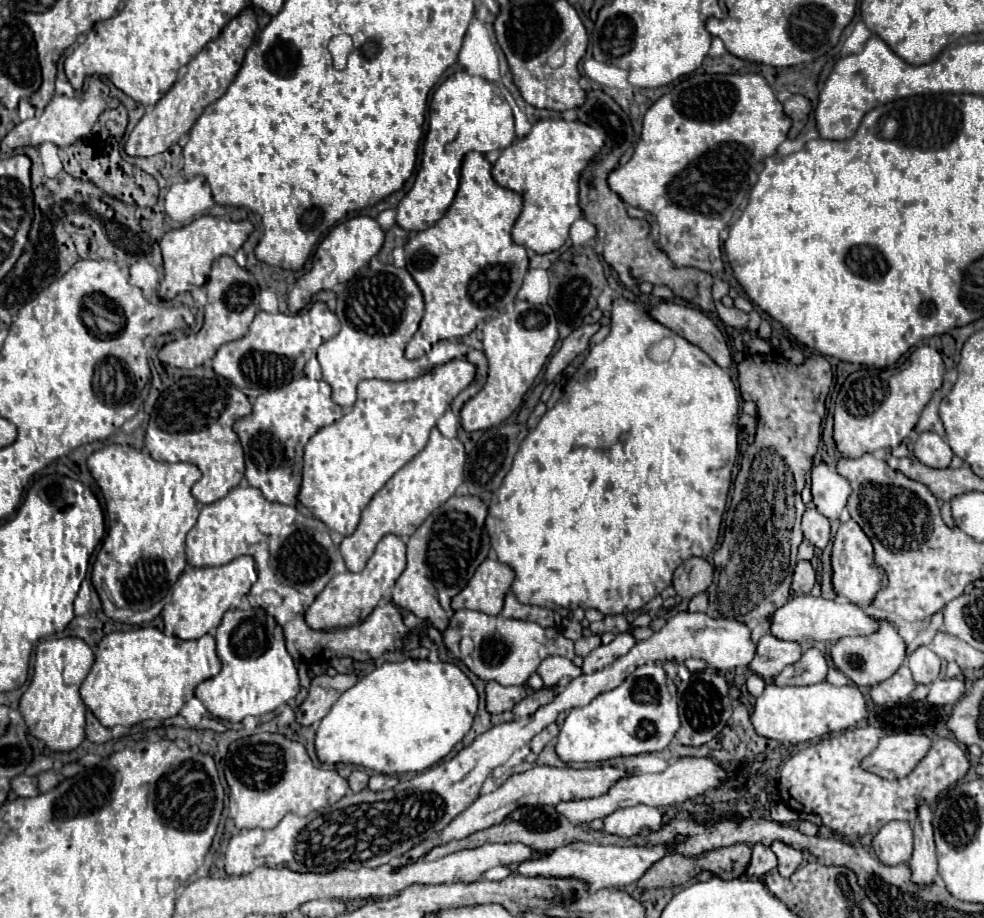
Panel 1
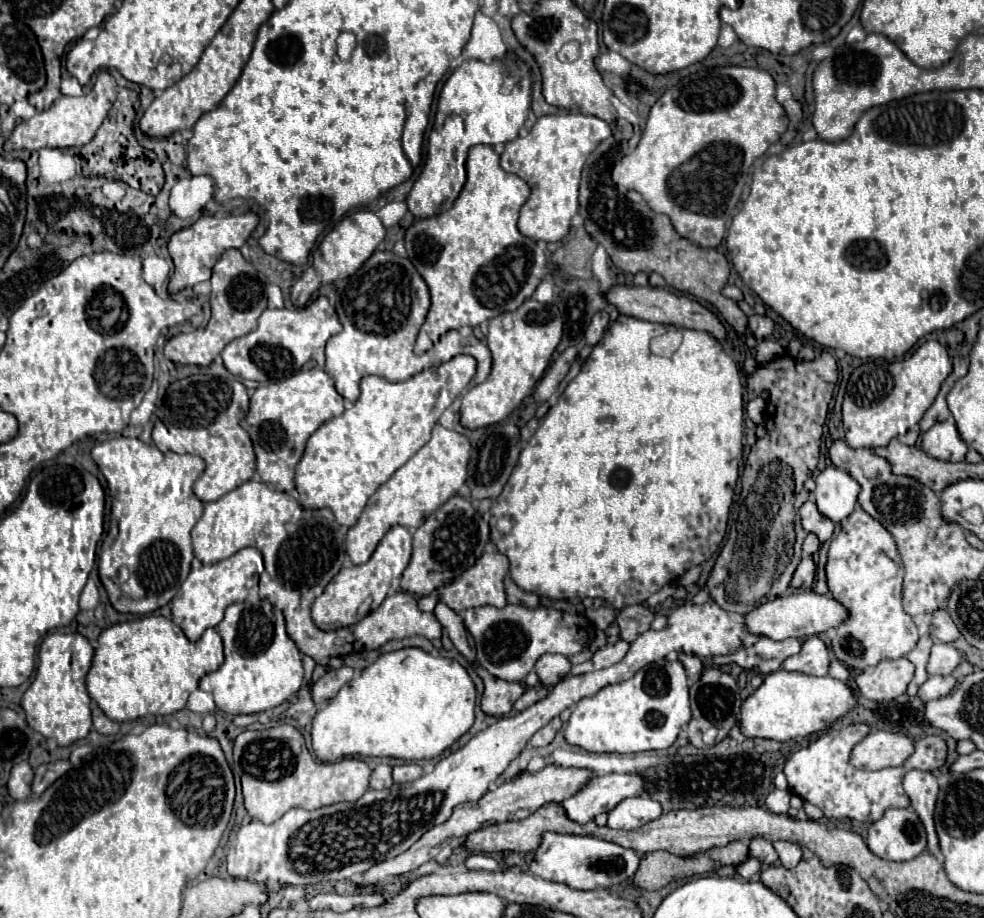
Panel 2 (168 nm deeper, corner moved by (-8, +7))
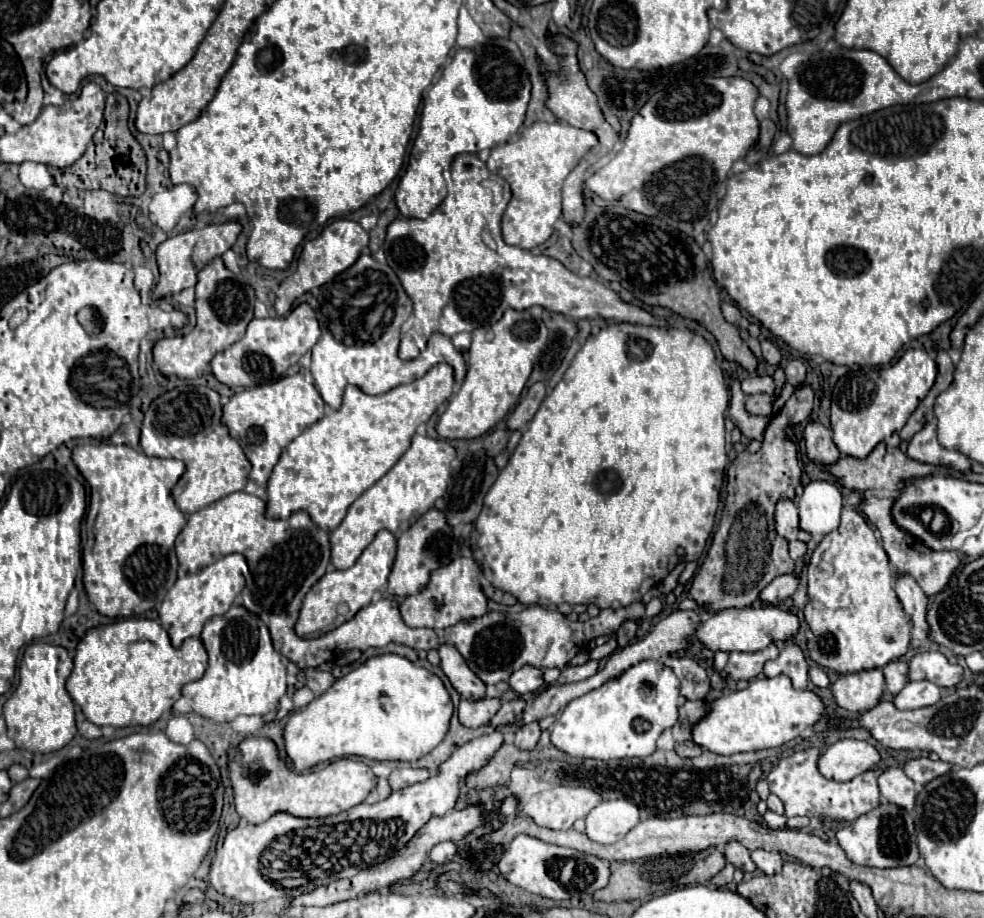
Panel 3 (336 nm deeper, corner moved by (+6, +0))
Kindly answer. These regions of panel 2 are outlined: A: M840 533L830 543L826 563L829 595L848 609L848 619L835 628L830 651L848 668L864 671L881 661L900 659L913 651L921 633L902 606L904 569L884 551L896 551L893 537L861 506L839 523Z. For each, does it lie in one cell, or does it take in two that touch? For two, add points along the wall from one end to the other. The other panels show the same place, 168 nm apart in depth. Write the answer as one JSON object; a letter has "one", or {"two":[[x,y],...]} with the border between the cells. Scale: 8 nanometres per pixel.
{"A":"one"}

